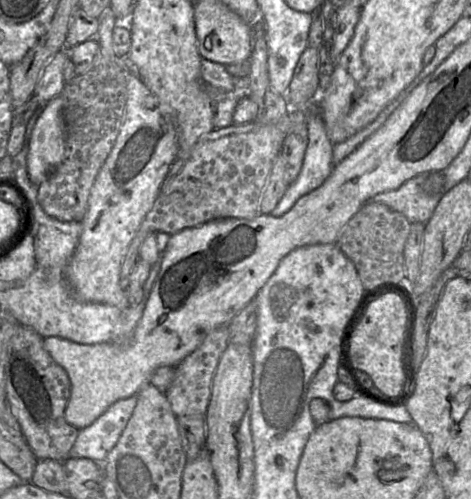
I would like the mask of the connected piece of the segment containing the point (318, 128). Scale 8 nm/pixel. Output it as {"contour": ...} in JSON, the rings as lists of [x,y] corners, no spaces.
{"contour":[[[312,103],[307,105],[303,109],[291,109],[291,110],[305,110],[306,111],[306,124],[308,129],[308,144],[303,159],[303,164],[300,173],[296,180],[288,185],[285,194],[278,202],[276,207],[269,214],[273,217],[280,217],[287,213],[293,205],[304,195],[319,188],[331,175],[335,168],[333,162],[333,146],[334,144],[329,140],[324,122],[321,118],[320,111],[317,109],[316,104]]]}

